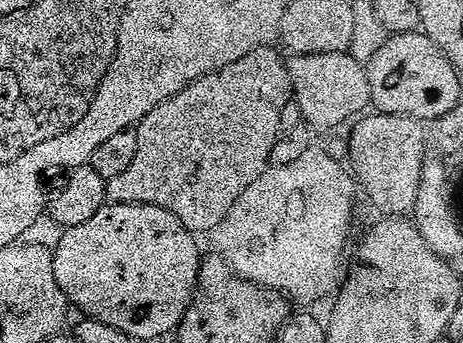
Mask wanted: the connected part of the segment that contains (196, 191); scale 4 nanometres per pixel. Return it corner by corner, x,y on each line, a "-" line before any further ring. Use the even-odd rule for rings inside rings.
274,47
256,49
252,53
248,53
248,57
240,57
240,61
219,71
214,71
210,75
200,77
200,81
185,87
183,91
176,93
176,97
168,97
168,101
156,105
156,109
152,109
152,113
148,113
148,117
144,117
136,128
140,145
136,149
136,158
132,161
132,169
126,170
122,176
111,179
106,184
107,204
159,207
175,215
192,233
199,233
198,231
212,233
216,230
224,221
224,217
228,217
228,213
232,213
232,205
236,205
236,201
240,201
240,197
244,197
244,193
248,193
248,185
260,181
262,174
270,170
272,149
276,145
278,136
283,132
280,125
280,113
284,113
284,105
288,105
295,98
293,83
286,68
287,60
283,56
278,56
276,52

